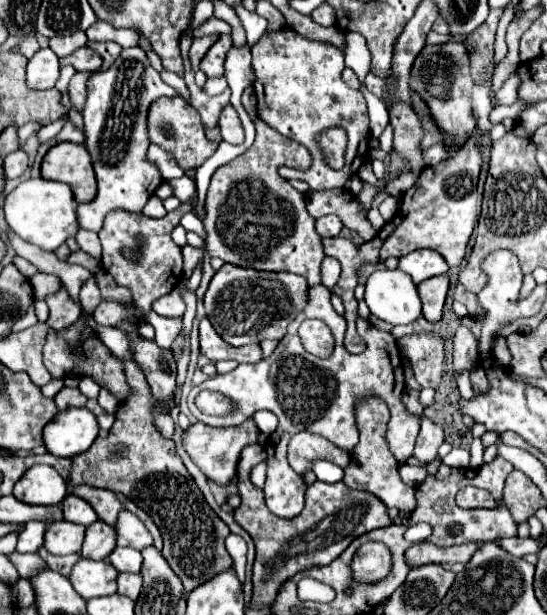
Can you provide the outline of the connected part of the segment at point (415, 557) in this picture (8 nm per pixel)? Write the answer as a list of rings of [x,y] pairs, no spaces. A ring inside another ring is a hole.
[[[428,540],[417,542],[405,550],[407,566],[419,568],[423,564],[443,564],[443,562],[463,562],[471,560],[471,554],[477,550],[477,544],[438,547]]]

